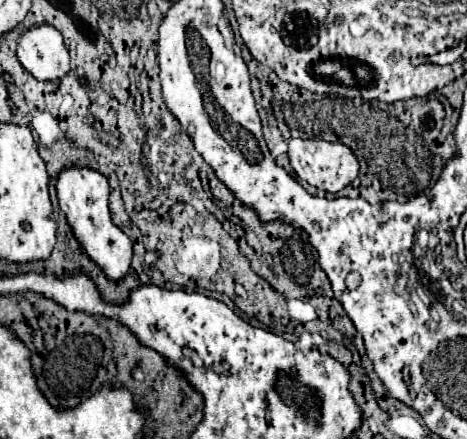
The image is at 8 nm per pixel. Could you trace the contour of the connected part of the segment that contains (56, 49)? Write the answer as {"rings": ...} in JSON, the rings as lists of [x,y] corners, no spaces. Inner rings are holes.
{"rings":[[[53,24],[27,28],[17,42],[17,58],[37,80],[59,82],[69,72],[69,50]]]}

